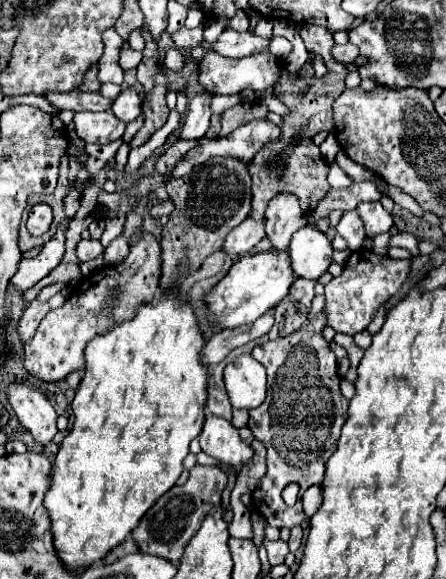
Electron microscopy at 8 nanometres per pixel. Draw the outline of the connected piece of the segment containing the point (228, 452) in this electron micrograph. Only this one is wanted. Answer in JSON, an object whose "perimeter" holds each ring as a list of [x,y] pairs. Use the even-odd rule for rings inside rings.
{"perimeter":[[[216,415],[206,417],[200,433],[200,447],[206,455],[236,469],[248,467],[254,457],[254,449],[240,439],[238,429]]]}

